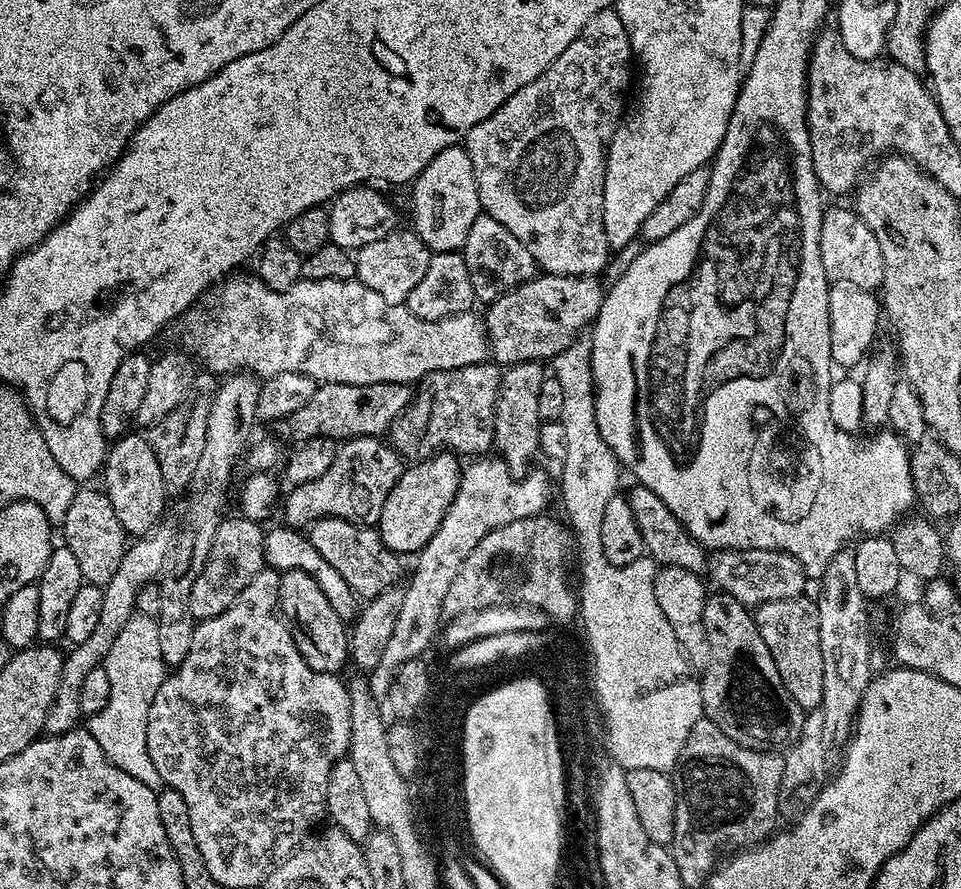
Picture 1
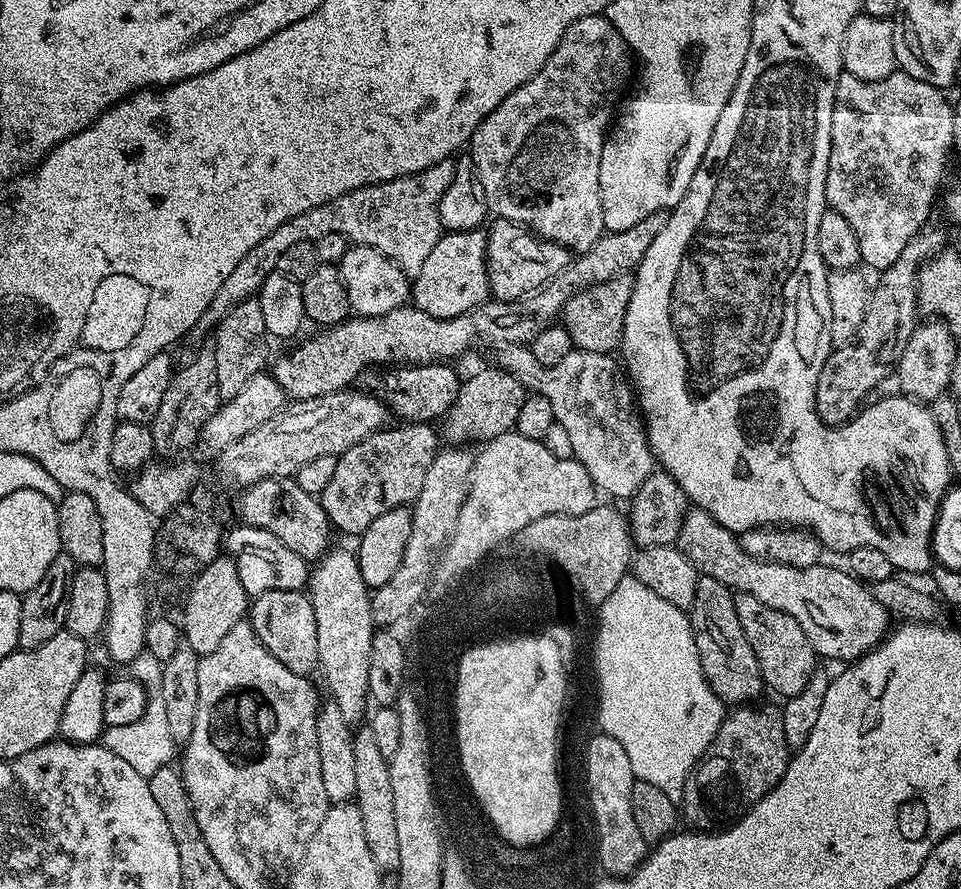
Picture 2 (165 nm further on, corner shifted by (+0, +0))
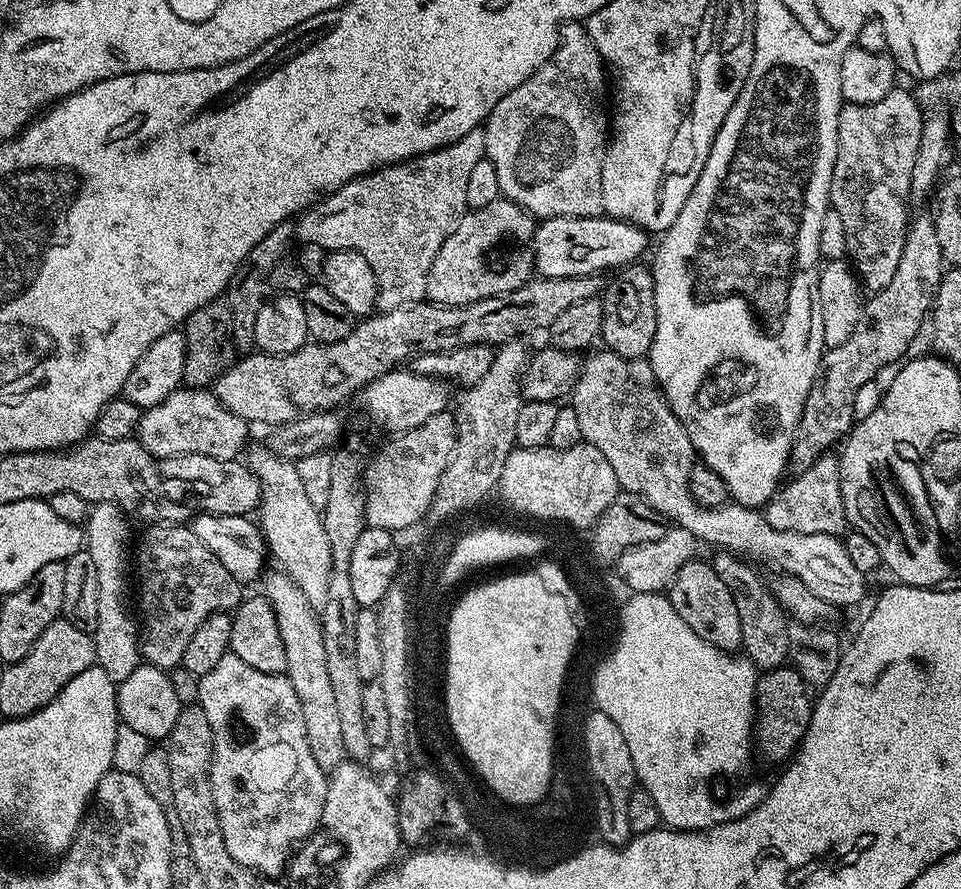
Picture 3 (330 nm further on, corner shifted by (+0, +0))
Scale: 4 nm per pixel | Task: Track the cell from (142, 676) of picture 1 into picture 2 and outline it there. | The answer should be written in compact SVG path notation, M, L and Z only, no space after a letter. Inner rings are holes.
M146 650L139 652L132 659L130 665L132 679L148 689L146 710L142 714L142 718L138 718L138 722L130 722L130 726L105 727L102 733L102 743L105 748L118 754L118 758L123 758L132 769L138 770L138 774L147 777L152 776L154 770L162 770L173 763L172 744L174 745L174 737L170 734L170 721L166 719L166 702L162 702L160 697L163 669L162 661L154 658L154 654L150 654Z

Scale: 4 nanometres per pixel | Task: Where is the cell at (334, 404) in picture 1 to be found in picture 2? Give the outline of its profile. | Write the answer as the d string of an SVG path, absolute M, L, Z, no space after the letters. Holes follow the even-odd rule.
M448 362L408 364L407 366L373 366L365 368L358 381L363 391L376 396L397 421L410 424L432 424L443 418L456 401L462 383Z

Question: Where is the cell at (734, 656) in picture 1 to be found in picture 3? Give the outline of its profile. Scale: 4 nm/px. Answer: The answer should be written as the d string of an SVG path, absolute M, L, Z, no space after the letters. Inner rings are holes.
M694 558L678 570L678 574L673 578L671 584L666 589L666 595L670 606L678 610L678 618L702 638L702 642L710 642L723 652L735 653L740 648L742 642L742 622L738 622L738 609L734 606L734 598L718 578L718 574L713 570L711 563L707 559Z

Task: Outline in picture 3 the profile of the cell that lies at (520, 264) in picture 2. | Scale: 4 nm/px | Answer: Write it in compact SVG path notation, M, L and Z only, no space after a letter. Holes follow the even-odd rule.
M563 216L540 220L532 239L534 268L543 279L574 278L604 274L607 268L619 270L635 264L648 248L649 233L636 224L613 220L611 216Z

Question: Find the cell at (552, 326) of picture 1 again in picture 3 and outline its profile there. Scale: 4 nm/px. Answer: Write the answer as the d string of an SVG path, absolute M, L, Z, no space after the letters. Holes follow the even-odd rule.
M643 263L627 265L615 273L612 281L607 281L602 292L602 330L600 340L609 352L627 360L645 359L654 342L656 329L656 307L654 306L654 278L651 267Z

